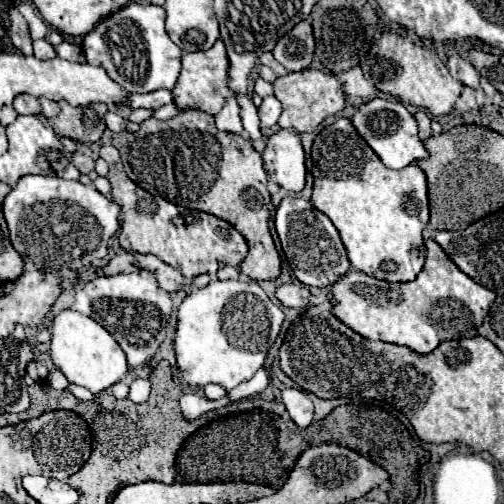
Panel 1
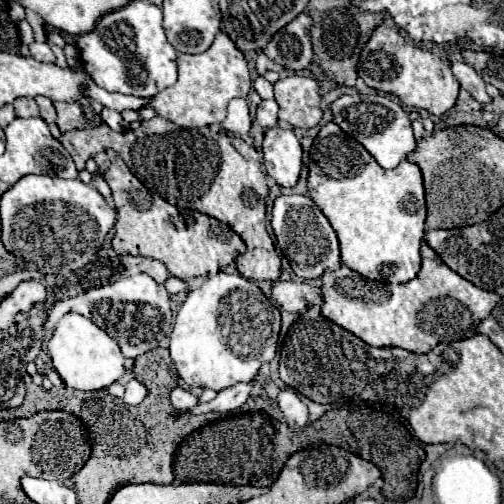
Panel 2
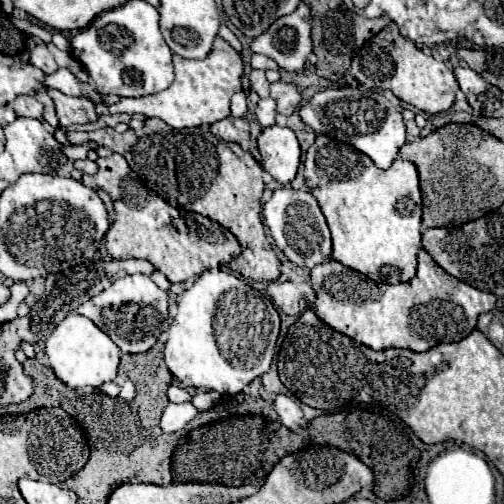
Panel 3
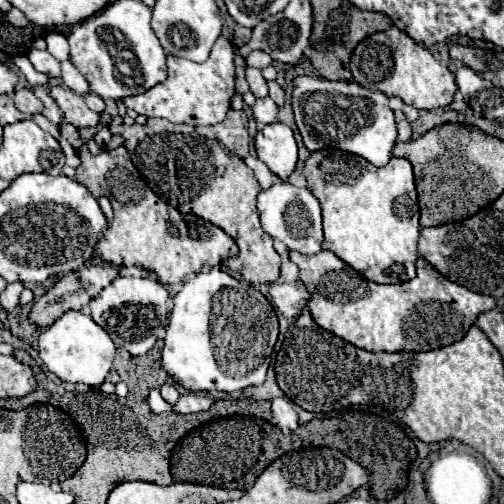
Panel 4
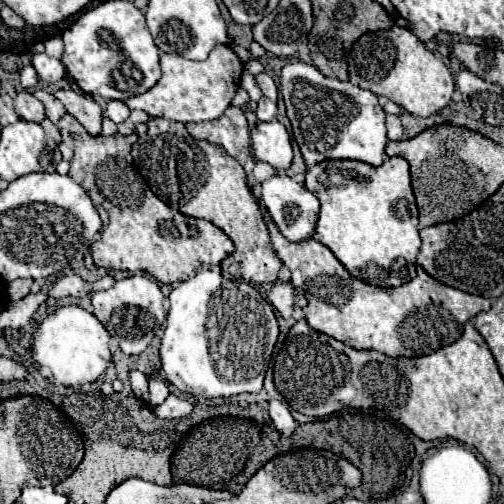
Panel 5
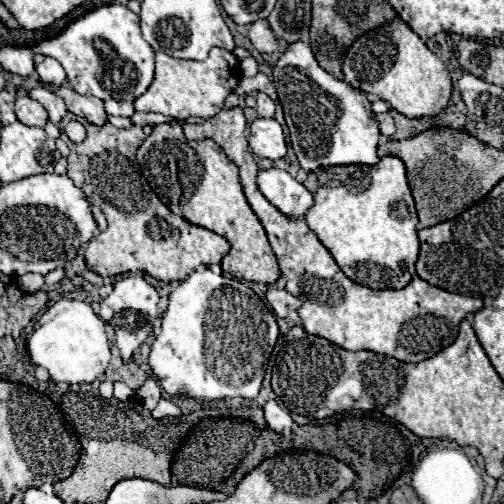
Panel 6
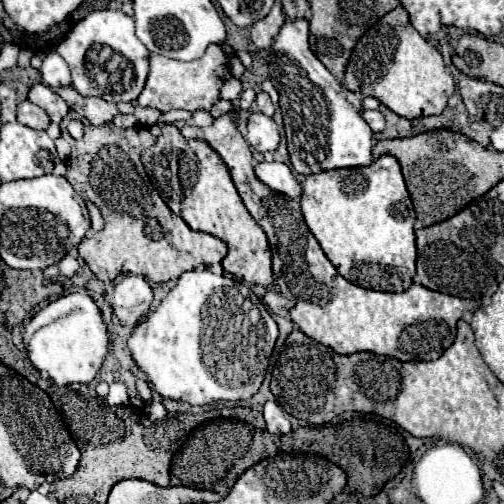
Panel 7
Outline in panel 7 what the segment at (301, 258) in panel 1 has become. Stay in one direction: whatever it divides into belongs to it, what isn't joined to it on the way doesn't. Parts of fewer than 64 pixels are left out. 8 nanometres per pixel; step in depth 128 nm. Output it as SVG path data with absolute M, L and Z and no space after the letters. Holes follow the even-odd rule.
M260 162L256 166L256 176L260 178L262 184L266 184L274 192L280 192L288 198L300 198L302 194L302 186L294 180L294 174L286 164Z

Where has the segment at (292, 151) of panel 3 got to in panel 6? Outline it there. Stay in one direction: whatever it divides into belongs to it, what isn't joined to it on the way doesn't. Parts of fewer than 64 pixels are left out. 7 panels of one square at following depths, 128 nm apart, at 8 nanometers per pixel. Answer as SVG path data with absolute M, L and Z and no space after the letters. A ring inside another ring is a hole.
M256 118L250 124L250 136L248 136L250 150L258 158L268 158L268 160L280 160L286 156L286 138L284 130L276 120L264 120Z

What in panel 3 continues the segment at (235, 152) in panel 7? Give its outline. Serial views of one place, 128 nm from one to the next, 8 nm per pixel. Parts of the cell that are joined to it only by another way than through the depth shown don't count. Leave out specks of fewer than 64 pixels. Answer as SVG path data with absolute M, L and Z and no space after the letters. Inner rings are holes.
M224 118L220 122L214 122L210 126L210 132L226 142L238 142L238 144L246 144L246 140L250 138L250 124L246 118ZM420 248L420 252L418 252L418 272L410 282L376 284L370 278L366 278L364 274L360 274L352 268L346 268L344 264L336 262L336 260L328 260L328 262L312 268L310 284L316 290L314 312L318 314L318 318L324 320L334 330L354 338L356 342L360 342L372 350L408 348L414 352L426 352L440 342L460 342L476 328L478 316L484 312L490 312L496 306L494 294L476 290L476 288L460 282L458 278L450 276L434 262L434 258L424 248Z

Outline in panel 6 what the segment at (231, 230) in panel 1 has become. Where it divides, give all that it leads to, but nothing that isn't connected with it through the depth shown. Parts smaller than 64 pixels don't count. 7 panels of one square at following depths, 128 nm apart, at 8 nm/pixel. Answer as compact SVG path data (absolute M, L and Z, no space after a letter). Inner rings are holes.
M68 112L60 120L58 128L62 130L60 138L70 146L68 176L86 194L88 202L98 206L108 220L108 228L98 238L90 240L84 252L90 270L98 272L100 276L146 272L160 282L184 280L192 270L203 267L202 264L215 264L210 268L215 272L218 272L218 268L222 271L221 265L216 262L228 254L228 240L202 226L190 224L182 216L172 214L142 178L136 166L136 150L146 138L142 126L114 128L110 122L106 122L98 128ZM70 120L78 120L86 128L88 136L82 144L74 144L64 136L64 126Z

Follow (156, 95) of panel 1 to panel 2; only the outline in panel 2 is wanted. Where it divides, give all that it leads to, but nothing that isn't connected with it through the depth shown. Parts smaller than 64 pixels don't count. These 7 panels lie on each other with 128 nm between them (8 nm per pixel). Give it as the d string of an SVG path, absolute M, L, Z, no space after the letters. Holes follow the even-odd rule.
M90 84L88 88L84 88L86 96L94 98L96 102L100 102L102 106L110 108L110 110L116 110L116 112L124 112L124 110L140 110L142 106L146 106L150 102L144 100L144 98L138 98L138 96L124 96L124 94L116 94L116 92L108 92L96 84Z

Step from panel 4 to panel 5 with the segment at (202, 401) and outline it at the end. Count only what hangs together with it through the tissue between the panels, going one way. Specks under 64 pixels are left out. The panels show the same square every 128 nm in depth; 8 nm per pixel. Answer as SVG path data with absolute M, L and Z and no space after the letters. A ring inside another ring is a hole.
M170 394L158 408L156 408L156 414L160 418L184 418L184 416L190 416L194 410L194 404L182 396L176 396L176 394Z

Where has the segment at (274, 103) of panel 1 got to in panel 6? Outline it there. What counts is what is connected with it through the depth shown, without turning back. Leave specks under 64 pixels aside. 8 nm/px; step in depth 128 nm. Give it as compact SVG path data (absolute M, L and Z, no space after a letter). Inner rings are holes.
M260 92L260 94L256 94L256 102L258 102L256 112L258 112L260 118L274 118L274 106L276 104L274 104L274 100L270 96L264 96Z

